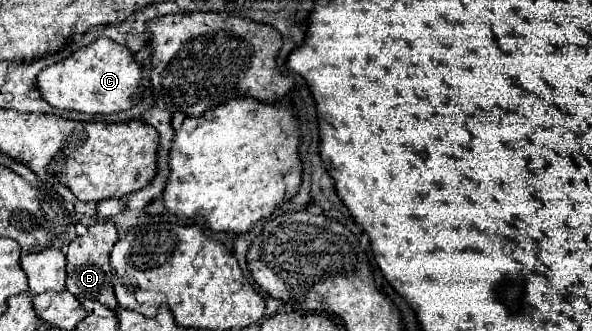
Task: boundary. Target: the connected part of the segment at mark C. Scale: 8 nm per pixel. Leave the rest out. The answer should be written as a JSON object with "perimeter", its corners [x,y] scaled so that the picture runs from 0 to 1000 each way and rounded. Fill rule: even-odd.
{"perimeter":[[[169,112],[149,142],[132,148],[108,184],[91,190],[74,215],[68,215],[64,275],[74,305],[81,305],[88,323],[98,329],[152,347],[199,341],[220,329],[236,305],[240,287],[236,245],[240,245],[240,208],[226,184],[223,160],[206,136],[179,112]]]}

